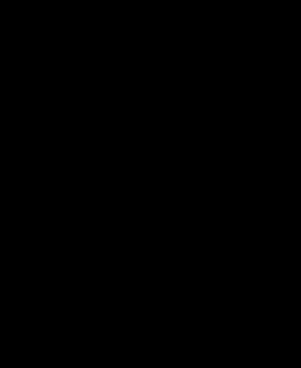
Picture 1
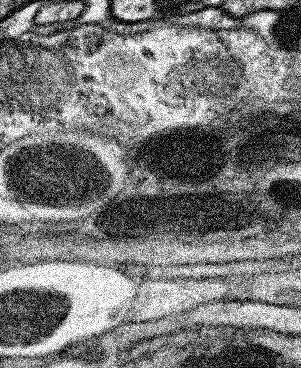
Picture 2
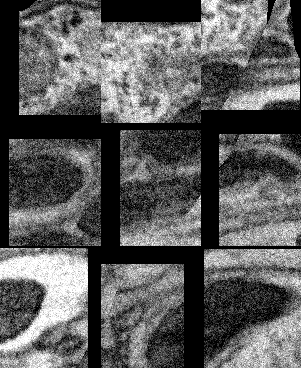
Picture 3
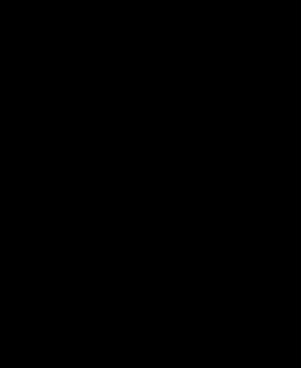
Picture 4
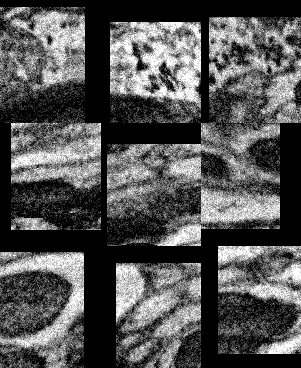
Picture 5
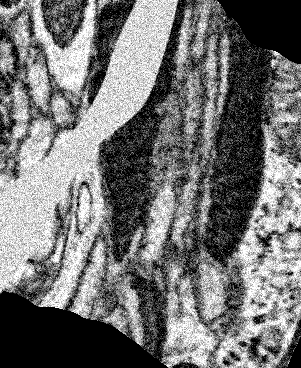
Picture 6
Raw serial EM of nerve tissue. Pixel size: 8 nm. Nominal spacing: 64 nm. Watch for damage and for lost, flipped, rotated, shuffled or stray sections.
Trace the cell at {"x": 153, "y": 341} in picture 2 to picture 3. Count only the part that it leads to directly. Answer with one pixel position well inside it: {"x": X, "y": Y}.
{"x": 129, "y": 320}

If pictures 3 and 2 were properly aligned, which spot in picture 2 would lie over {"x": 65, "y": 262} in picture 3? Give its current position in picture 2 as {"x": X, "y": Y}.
{"x": 97, "y": 274}

